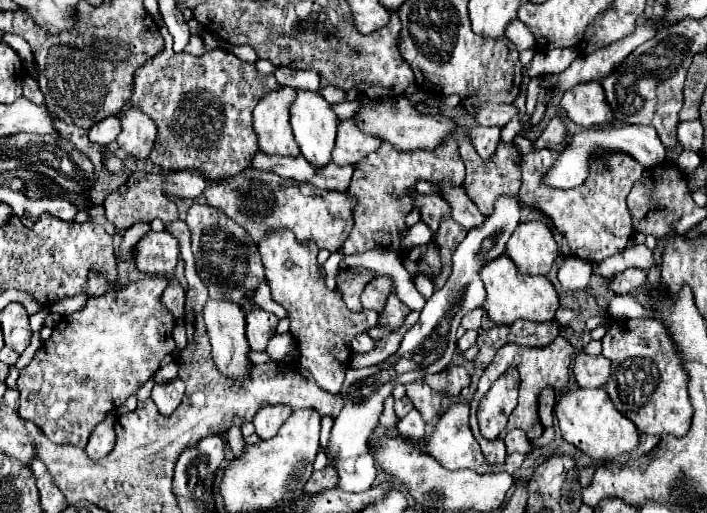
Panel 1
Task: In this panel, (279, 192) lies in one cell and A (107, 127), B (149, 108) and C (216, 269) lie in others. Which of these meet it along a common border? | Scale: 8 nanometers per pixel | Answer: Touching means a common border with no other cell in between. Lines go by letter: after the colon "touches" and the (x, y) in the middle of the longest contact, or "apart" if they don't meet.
A: apart
B: touches (238, 172)
C: touches (234, 221)

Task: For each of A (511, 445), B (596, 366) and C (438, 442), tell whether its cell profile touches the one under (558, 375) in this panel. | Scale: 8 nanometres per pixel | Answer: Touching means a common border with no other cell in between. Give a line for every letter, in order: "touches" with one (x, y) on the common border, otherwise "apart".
A: touches (521, 430)
B: touches (571, 362)
C: touches (477, 441)

